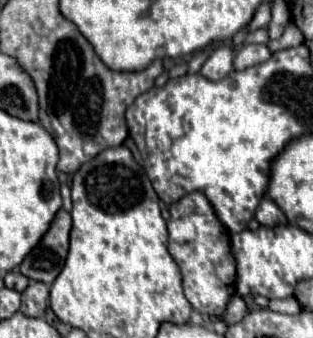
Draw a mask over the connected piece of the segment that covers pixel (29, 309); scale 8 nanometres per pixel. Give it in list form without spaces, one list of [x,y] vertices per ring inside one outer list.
[[[31,281],[29,287],[21,293],[21,313],[27,317],[43,317],[47,309],[49,287],[41,281]]]

